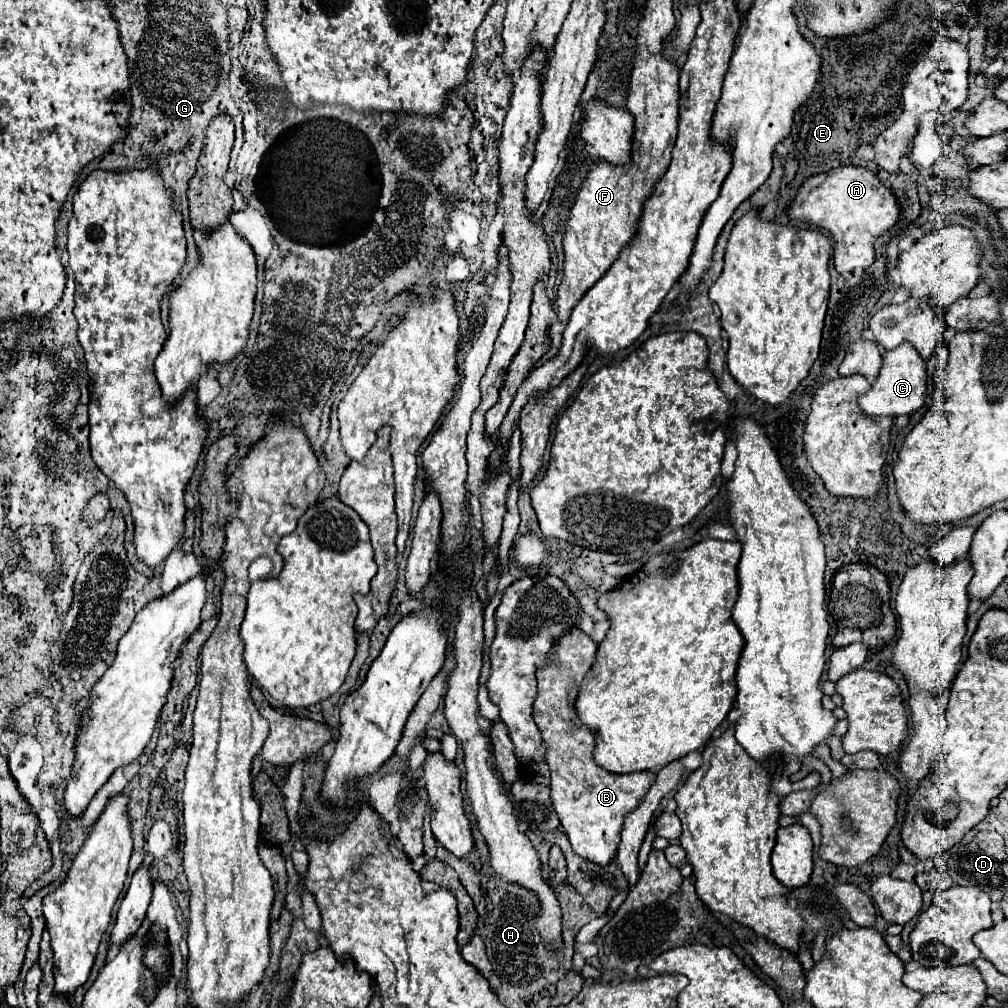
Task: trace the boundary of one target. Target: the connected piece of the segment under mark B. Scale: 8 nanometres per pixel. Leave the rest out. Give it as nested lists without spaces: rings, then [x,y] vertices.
[[[578,627],[570,629],[560,637],[550,653],[548,663],[536,669],[538,695],[534,699],[534,721],[546,743],[546,763],[550,767],[550,797],[554,811],[558,813],[560,825],[572,845],[572,849],[598,865],[608,865],[618,849],[622,819],[630,813],[646,795],[654,781],[654,773],[638,771],[630,775],[606,773],[592,759],[594,751],[594,733],[582,725],[574,711],[574,701],[578,687],[592,667],[596,655],[596,643],[582,633]]]

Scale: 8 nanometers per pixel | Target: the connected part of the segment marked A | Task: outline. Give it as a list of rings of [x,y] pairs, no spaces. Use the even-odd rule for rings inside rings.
[[[836,167],[804,179],[786,213],[790,219],[826,229],[832,237],[834,269],[846,273],[866,269],[874,263],[874,241],[894,227],[900,209],[894,193],[872,171],[862,167]]]

